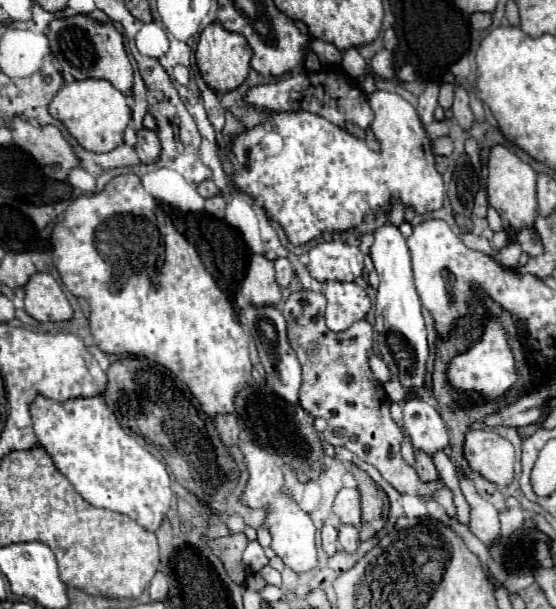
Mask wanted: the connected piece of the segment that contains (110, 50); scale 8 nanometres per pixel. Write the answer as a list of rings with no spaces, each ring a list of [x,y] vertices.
[[[70,16],[70,18],[58,18],[50,24],[46,32],[52,54],[62,64],[62,72],[72,74],[76,80],[108,80],[112,82],[120,92],[130,94],[132,82],[134,82],[134,68],[130,64],[128,52],[122,44],[120,32],[112,24],[100,24],[88,16]]]

